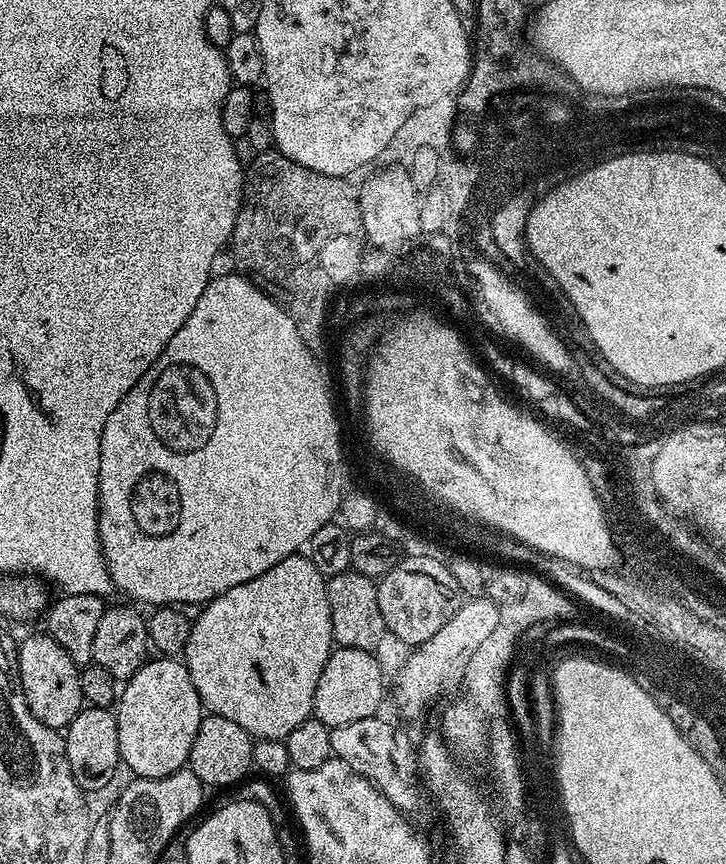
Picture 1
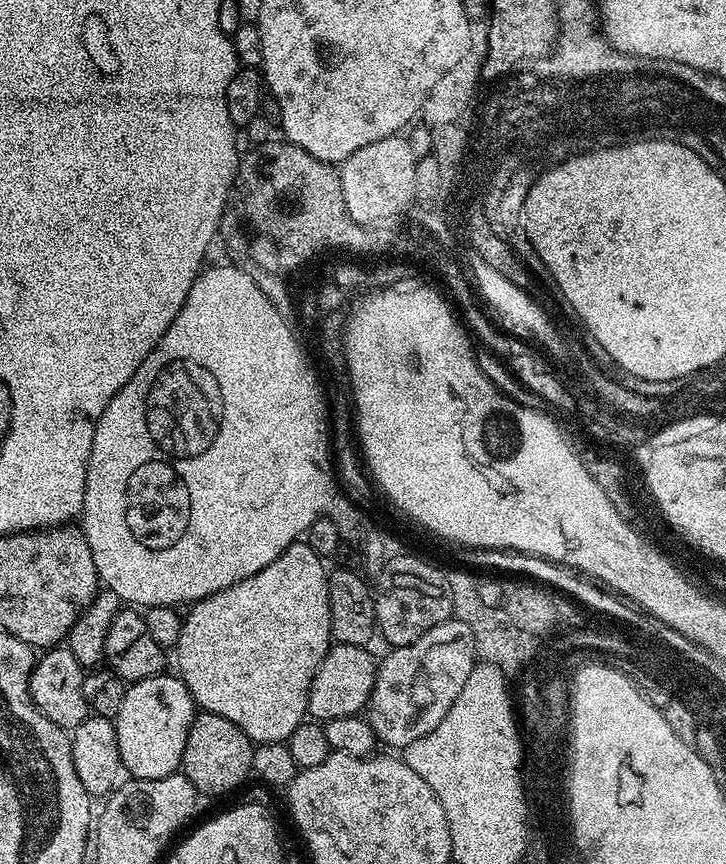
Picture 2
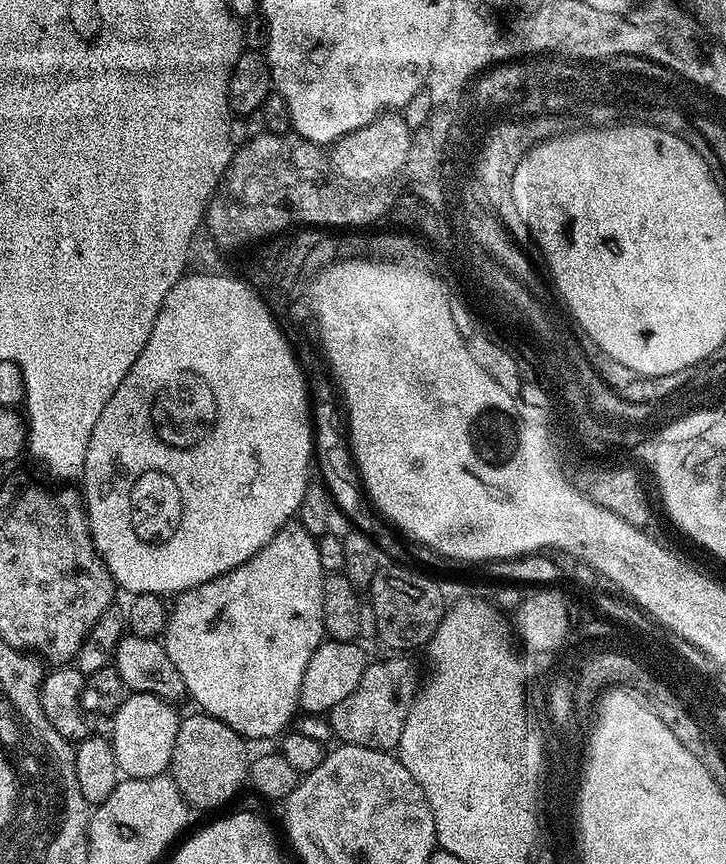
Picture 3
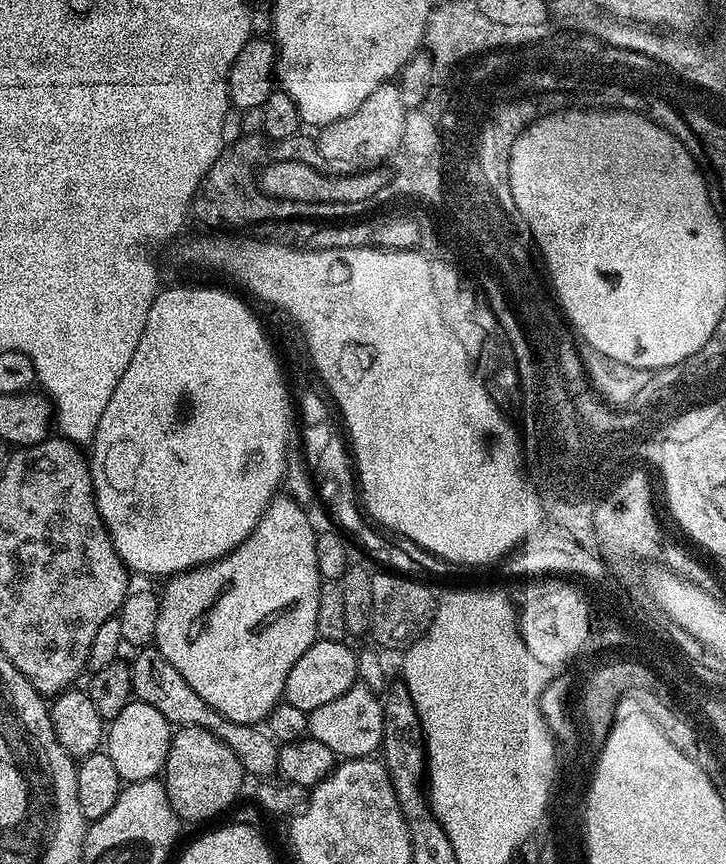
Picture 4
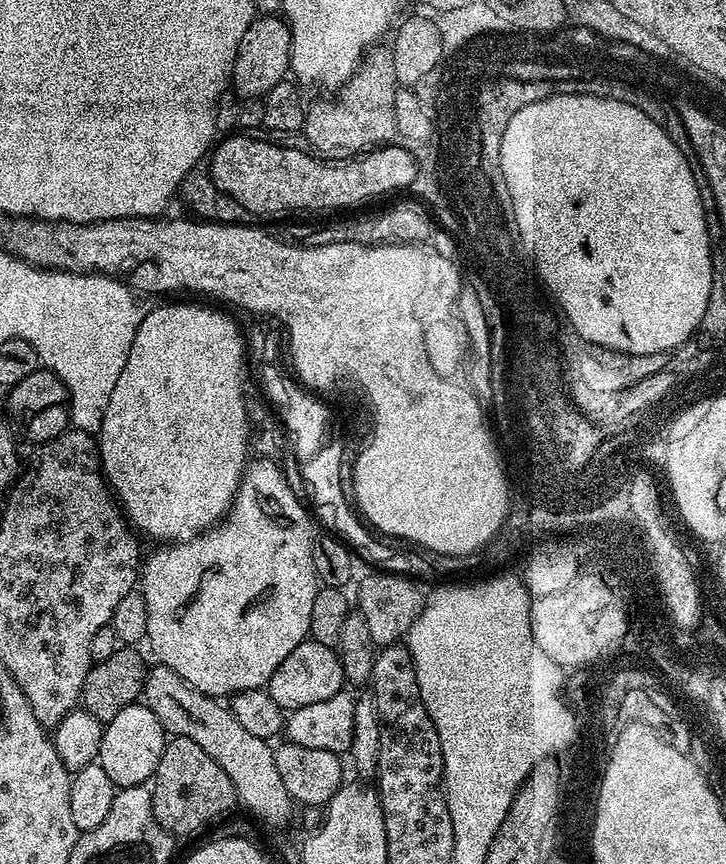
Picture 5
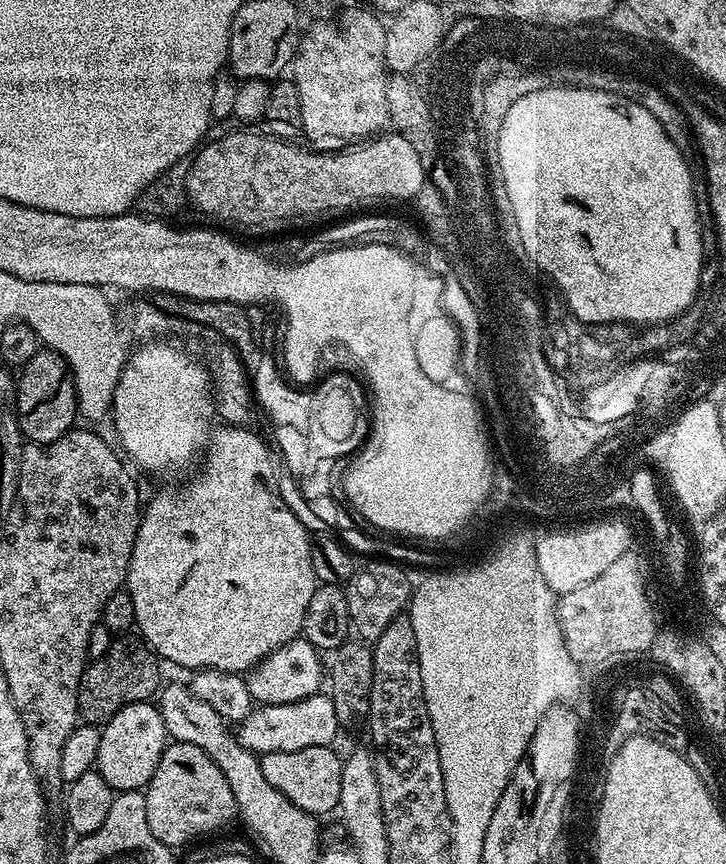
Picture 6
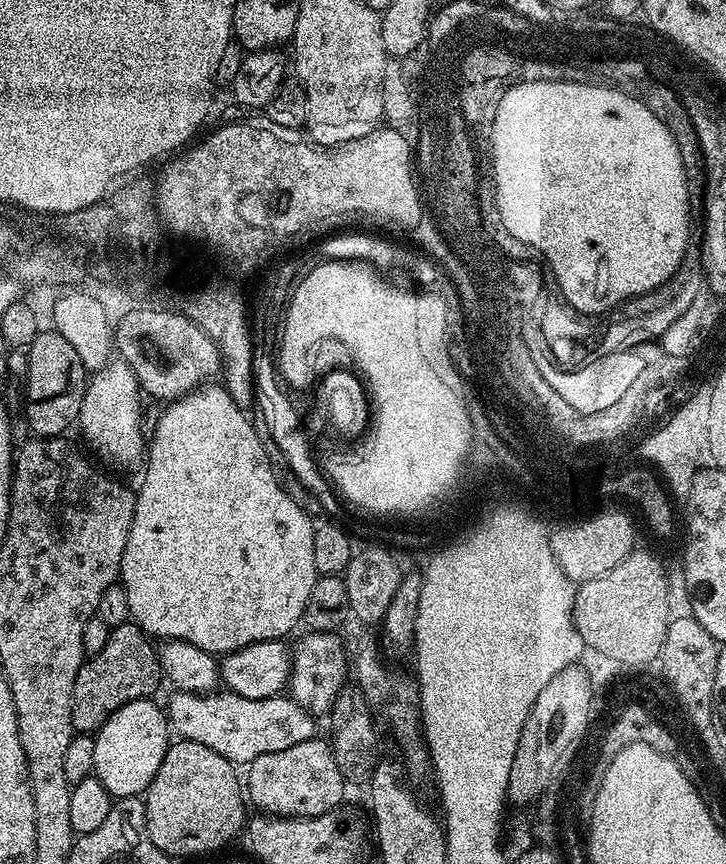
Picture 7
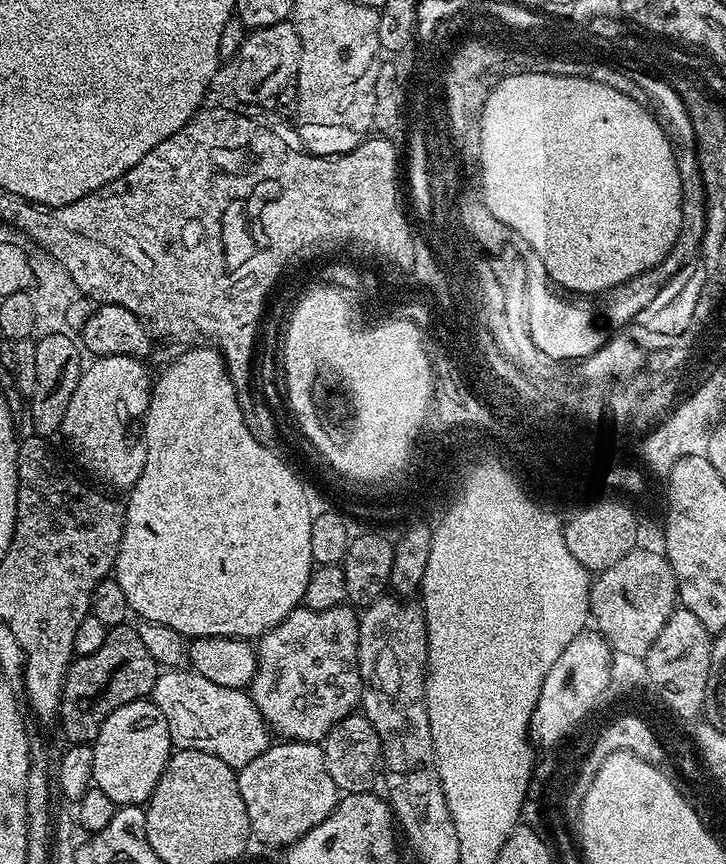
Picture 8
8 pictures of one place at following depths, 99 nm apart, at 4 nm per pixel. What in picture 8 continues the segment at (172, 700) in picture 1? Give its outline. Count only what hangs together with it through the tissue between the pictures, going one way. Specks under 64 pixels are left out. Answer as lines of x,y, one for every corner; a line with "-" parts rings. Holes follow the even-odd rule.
151,699
135,700
118,706
118,710
111,712
106,722
102,722
102,730
98,730
92,744
93,785
100,788
102,794
106,794
106,798
110,798
118,806
147,805
173,751
166,718
162,718
162,710
158,710

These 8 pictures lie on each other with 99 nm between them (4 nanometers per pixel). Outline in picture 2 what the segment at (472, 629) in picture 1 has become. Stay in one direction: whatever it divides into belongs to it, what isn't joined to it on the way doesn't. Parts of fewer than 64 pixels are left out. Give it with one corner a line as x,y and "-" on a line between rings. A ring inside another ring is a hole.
452,620
443,627
436,628
436,631
426,630
426,633
428,636
422,634
418,642
410,642
401,648
392,648
379,661
374,690
368,699
366,719
381,745
389,744
392,748
403,750
418,742
418,738
430,734
431,727
444,715
452,696
459,692
460,684
463,684
465,676
468,675
472,659
472,636
468,628
457,620

